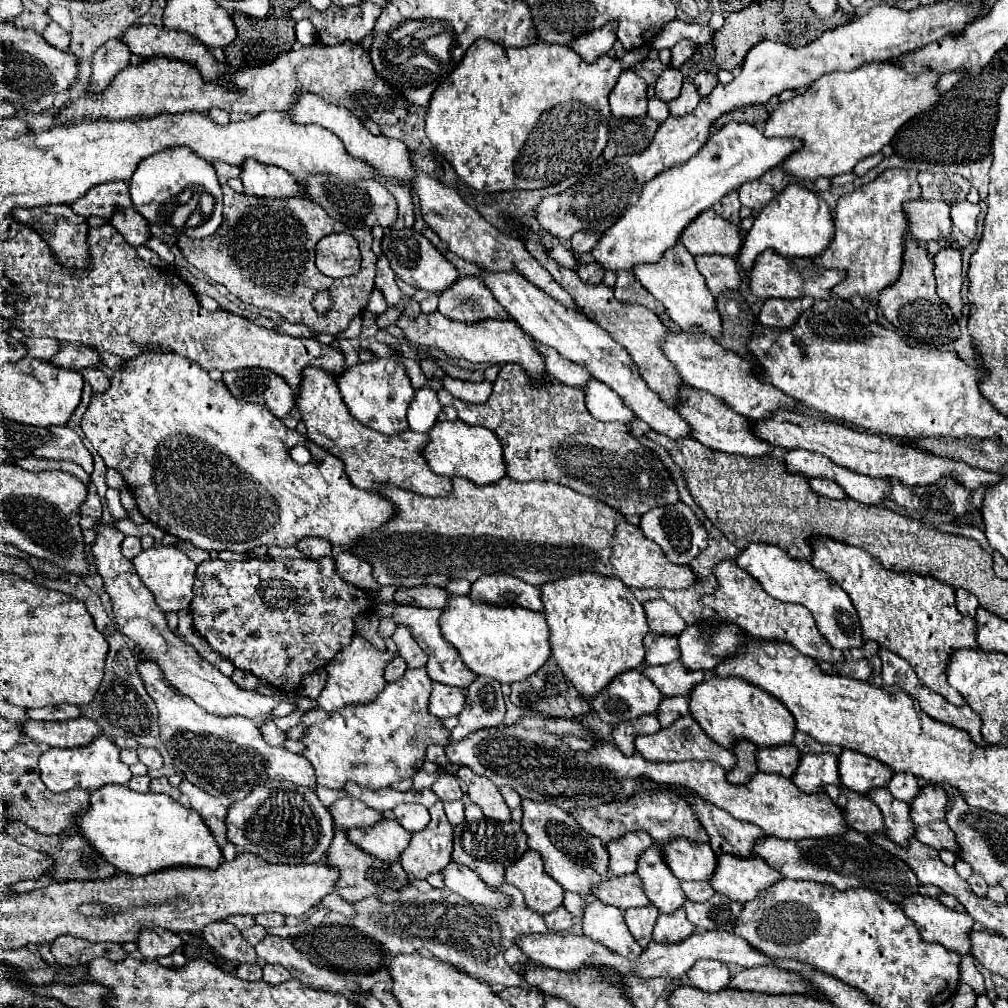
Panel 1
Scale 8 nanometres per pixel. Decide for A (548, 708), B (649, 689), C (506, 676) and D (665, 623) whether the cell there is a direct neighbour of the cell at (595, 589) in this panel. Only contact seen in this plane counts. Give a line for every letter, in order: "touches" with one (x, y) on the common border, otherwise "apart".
A: touches (568, 680)
B: touches (612, 681)
C: touches (549, 633)
D: touches (646, 617)

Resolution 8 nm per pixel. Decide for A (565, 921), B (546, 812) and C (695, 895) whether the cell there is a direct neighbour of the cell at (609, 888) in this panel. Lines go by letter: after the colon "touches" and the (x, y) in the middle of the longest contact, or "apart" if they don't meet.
A: apart
B: touches (598, 886)
C: apart

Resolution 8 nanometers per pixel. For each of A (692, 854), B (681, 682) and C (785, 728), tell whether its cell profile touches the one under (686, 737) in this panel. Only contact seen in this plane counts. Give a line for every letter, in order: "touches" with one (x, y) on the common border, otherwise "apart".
A: apart
B: apart
C: touches (709, 736)

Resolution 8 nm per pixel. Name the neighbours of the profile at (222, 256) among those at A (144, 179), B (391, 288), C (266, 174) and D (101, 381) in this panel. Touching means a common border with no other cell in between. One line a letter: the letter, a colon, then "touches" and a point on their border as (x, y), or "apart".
A: touches (222, 211)
B: touches (375, 272)
C: touches (273, 198)
D: apart

